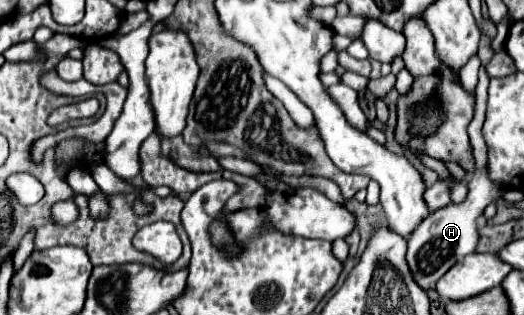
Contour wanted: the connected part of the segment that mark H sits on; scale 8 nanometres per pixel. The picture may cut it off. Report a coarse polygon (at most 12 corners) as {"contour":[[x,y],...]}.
{"contour":[[476,169],[466,201],[430,213],[406,261],[428,291],[474,253],[476,219],[506,191]]}

